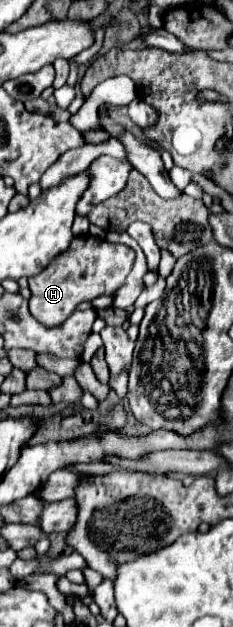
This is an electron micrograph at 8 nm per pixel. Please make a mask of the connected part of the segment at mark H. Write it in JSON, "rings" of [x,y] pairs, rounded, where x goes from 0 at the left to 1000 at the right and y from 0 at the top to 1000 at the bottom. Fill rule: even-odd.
{"rings":[[[391,373],[322,376],[305,392],[219,418],[167,440],[124,443],[124,494],[185,520],[262,520],[356,482],[416,472],[485,472],[554,440],[579,418],[579,399],[536,389],[476,389]]]}

